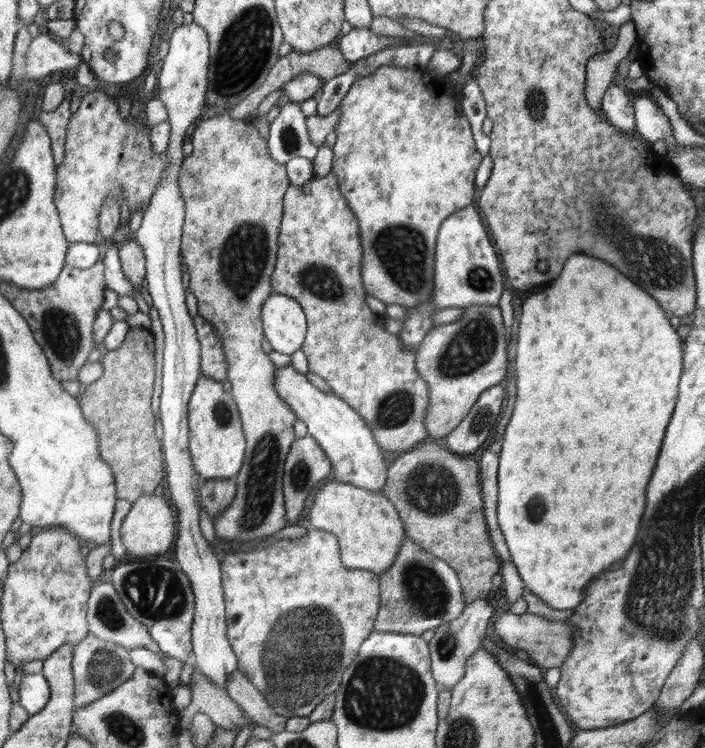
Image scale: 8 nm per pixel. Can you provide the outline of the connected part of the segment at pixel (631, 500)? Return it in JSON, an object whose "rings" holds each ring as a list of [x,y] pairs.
{"rings":[[[572,254],[564,263],[561,274],[550,283],[550,288],[526,298],[526,302],[522,302],[522,308],[518,310],[520,311],[520,332],[518,332],[518,356],[514,360],[518,398],[516,398],[510,424],[506,426],[502,454],[499,456],[497,521],[508,545],[511,562],[517,568],[525,588],[541,598],[550,608],[573,610],[585,597],[584,592],[588,582],[596,578],[598,574],[606,572],[610,564],[622,560],[626,556],[626,550],[632,548],[638,536],[640,520],[644,514],[646,484],[656,466],[662,438],[677,403],[678,383],[683,369],[682,340],[678,331],[670,325],[668,314],[662,310],[661,306],[658,306],[655,298],[642,288],[638,288],[628,278],[624,278],[624,274],[618,274],[618,270],[614,270],[606,262],[598,258],[590,258],[585,254],[576,254],[576,256]]]}

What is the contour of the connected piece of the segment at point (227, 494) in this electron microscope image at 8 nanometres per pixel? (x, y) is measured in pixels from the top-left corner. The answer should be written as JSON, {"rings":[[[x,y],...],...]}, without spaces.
{"rings":[[[215,478],[201,481],[199,492],[199,504],[205,508],[207,514],[216,518],[224,513],[227,506],[233,501],[237,488],[234,480]]]}

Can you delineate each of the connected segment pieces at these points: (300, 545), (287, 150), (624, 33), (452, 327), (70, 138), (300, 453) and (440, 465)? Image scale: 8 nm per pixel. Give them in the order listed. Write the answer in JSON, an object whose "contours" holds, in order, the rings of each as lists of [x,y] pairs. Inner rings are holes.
{"contours":[[[[311,527],[300,538],[280,539],[266,547],[260,545],[251,552],[230,549],[230,553],[226,554],[221,562],[221,583],[226,609],[226,638],[238,658],[237,670],[264,696],[266,703],[275,710],[276,714],[287,719],[298,716],[307,717],[328,695],[336,693],[344,671],[348,669],[348,664],[358,656],[360,644],[364,643],[364,640],[373,632],[380,606],[379,575],[369,570],[346,568],[342,564],[339,542],[334,534]]],[[[289,101],[281,106],[280,113],[268,127],[268,153],[275,162],[286,165],[296,157],[314,161],[319,148],[309,141],[307,117],[299,103]]],[[[633,21],[622,24],[619,28],[619,39],[612,50],[605,50],[590,57],[586,67],[586,82],[584,96],[588,106],[598,111],[608,121],[602,106],[602,99],[614,71],[622,59],[627,57],[632,44],[637,42],[637,32]]],[[[473,304],[464,309],[466,313],[458,321],[431,328],[414,350],[416,370],[428,383],[429,390],[425,429],[436,439],[446,438],[468,415],[480,394],[491,386],[502,384],[506,378],[508,359],[500,307],[498,304],[496,306]]],[[[94,87],[94,91],[82,97],[78,110],[71,114],[66,135],[66,154],[62,164],[57,165],[54,205],[57,208],[61,227],[69,243],[94,242],[99,229],[100,209],[109,194],[128,201],[130,213],[138,209],[146,210],[153,192],[156,190],[164,171],[166,171],[166,151],[154,154],[150,148],[149,129],[144,123],[135,122],[132,118],[120,117],[117,101],[110,97],[106,91]]],[[[310,435],[296,438],[283,468],[283,497],[287,525],[294,525],[302,514],[304,500],[312,488],[332,474],[330,459]]],[[[436,442],[420,443],[412,450],[398,454],[392,466],[387,468],[383,490],[383,495],[395,506],[410,540],[436,558],[441,558],[456,571],[466,605],[479,598],[487,598],[493,589],[494,574],[501,572],[501,561],[496,557],[485,521],[478,473],[479,462],[476,460],[450,451]]]]}

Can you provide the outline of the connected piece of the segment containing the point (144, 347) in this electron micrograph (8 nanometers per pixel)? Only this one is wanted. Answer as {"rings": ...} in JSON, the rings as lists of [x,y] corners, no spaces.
{"rings":[[[132,326],[129,328],[128,334],[126,334],[125,339],[122,341],[122,344],[113,351],[108,351],[105,354],[102,360],[99,360],[102,368],[103,373],[102,376],[98,380],[95,380],[92,384],[87,385],[86,390],[84,393],[78,396],[77,401],[79,402],[79,407],[81,408],[82,415],[84,415],[84,419],[88,421],[94,428],[95,431],[98,433],[98,446],[99,446],[99,453],[102,457],[104,462],[107,462],[112,469],[114,478],[115,478],[115,487],[116,487],[116,496],[117,498],[124,498],[124,500],[128,500],[128,502],[133,503],[140,498],[143,494],[146,496],[150,496],[154,493],[154,489],[158,488],[162,480],[164,480],[165,476],[165,462],[163,457],[163,450],[161,441],[156,437],[156,430],[154,429],[155,424],[155,416],[152,412],[152,405],[151,404],[151,396],[153,393],[153,386],[154,386],[154,369],[155,369],[155,362],[154,362],[154,335],[150,332],[149,329],[145,329],[144,327],[140,326]]]}

